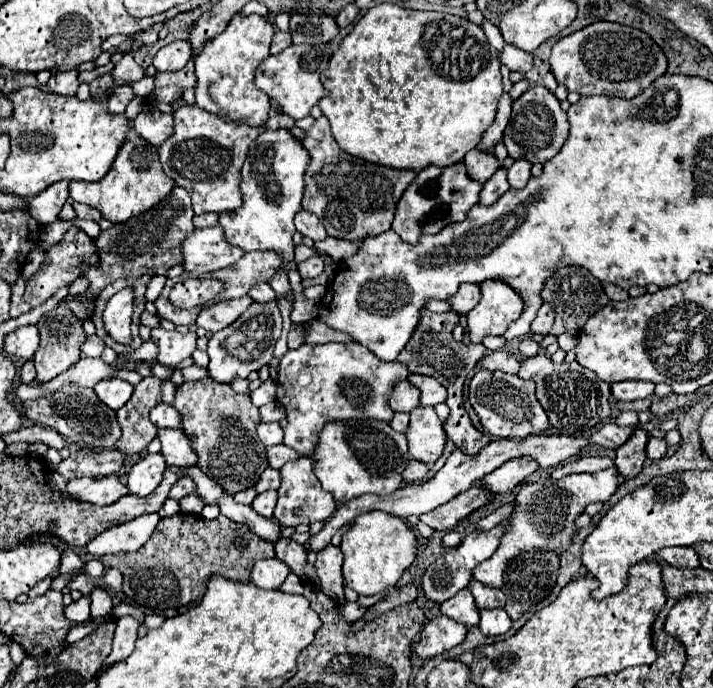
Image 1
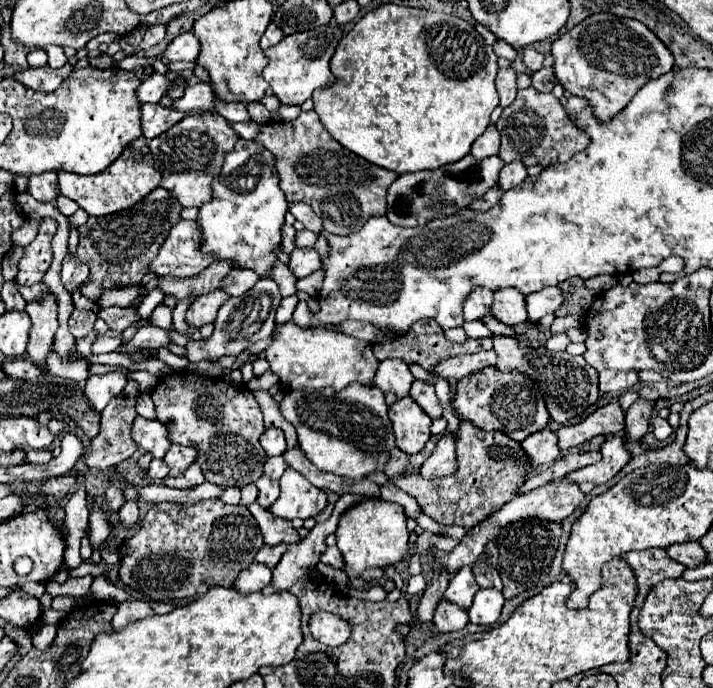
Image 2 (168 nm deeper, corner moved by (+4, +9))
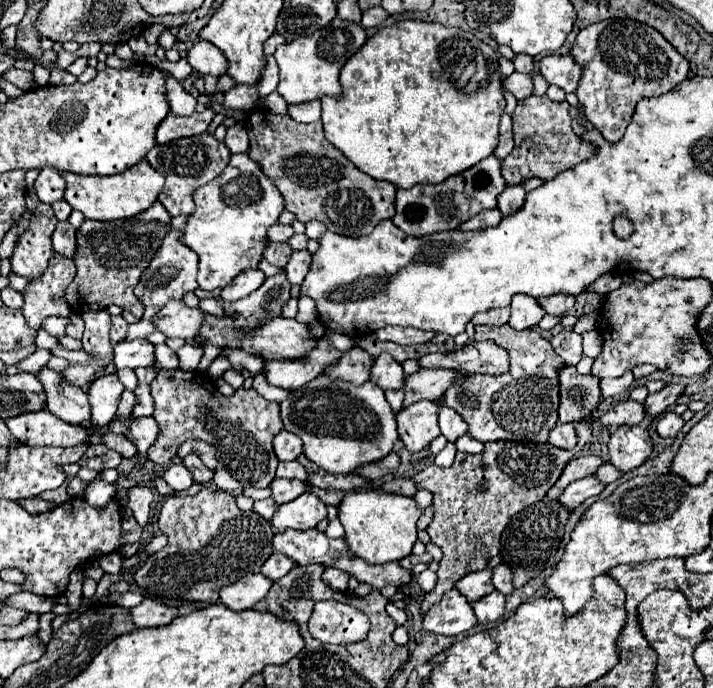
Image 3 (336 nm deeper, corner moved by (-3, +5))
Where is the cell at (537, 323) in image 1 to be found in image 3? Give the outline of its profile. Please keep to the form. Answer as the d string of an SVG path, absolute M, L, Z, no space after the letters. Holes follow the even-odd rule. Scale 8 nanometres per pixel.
M549 296L549 298L537 298L537 302L547 314L563 316L575 304L575 296Z

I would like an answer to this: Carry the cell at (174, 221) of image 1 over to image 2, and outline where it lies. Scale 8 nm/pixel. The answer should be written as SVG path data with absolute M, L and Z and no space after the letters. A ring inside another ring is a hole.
M158 186L132 208L100 218L88 218L88 222L78 228L80 242L76 256L90 268L88 282L80 292L88 300L98 300L102 296L102 290L140 284L148 274L148 264L156 258L160 244L166 240L170 228L180 222L180 210L182 206L172 198L172 194Z

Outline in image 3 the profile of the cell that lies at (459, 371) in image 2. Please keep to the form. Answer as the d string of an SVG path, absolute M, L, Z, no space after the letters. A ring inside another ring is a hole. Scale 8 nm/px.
M423 368L411 374L407 376L403 406L411 406L419 400L437 402L451 388L451 384L455 384L463 376L467 374L459 370L449 370L449 368Z

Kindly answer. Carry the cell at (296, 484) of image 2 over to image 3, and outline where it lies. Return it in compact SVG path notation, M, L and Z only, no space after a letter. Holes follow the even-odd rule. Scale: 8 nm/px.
M303 492L299 498L279 506L271 518L271 524L275 530L309 530L315 528L323 518L327 518L327 504L317 494Z

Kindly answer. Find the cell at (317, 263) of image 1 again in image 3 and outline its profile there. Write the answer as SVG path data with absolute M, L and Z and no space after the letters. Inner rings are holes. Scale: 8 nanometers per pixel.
M307 250L293 252L289 264L285 266L287 280L289 280L291 284L301 286L303 280L305 280L305 276L307 276L307 272L309 272L309 268L311 268L311 252L307 252Z

